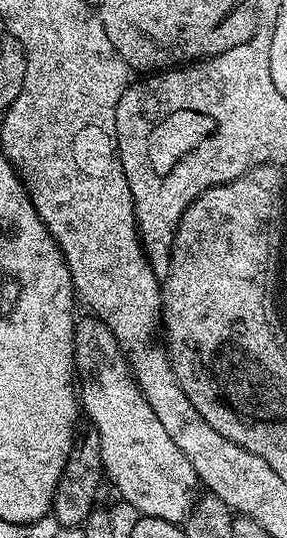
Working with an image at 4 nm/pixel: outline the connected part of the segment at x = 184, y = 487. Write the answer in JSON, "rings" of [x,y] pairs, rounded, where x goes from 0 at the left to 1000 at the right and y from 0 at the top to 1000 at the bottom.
{"rings":[[[300,587],[300,597],[272,595],[254,613],[254,675],[261,701],[275,710],[275,753],[303,773],[307,788],[345,801],[352,825],[352,859],[366,870],[366,887],[394,892],[422,924],[495,961],[582,965],[641,970],[679,937],[672,914],[693,909],[693,896],[666,861],[652,861],[652,846],[610,831],[596,809],[582,809],[568,786],[540,779],[540,764],[526,764],[526,749],[505,743],[477,704],[463,697],[449,667],[422,649],[422,639],[373,606],[334,589]]]}

